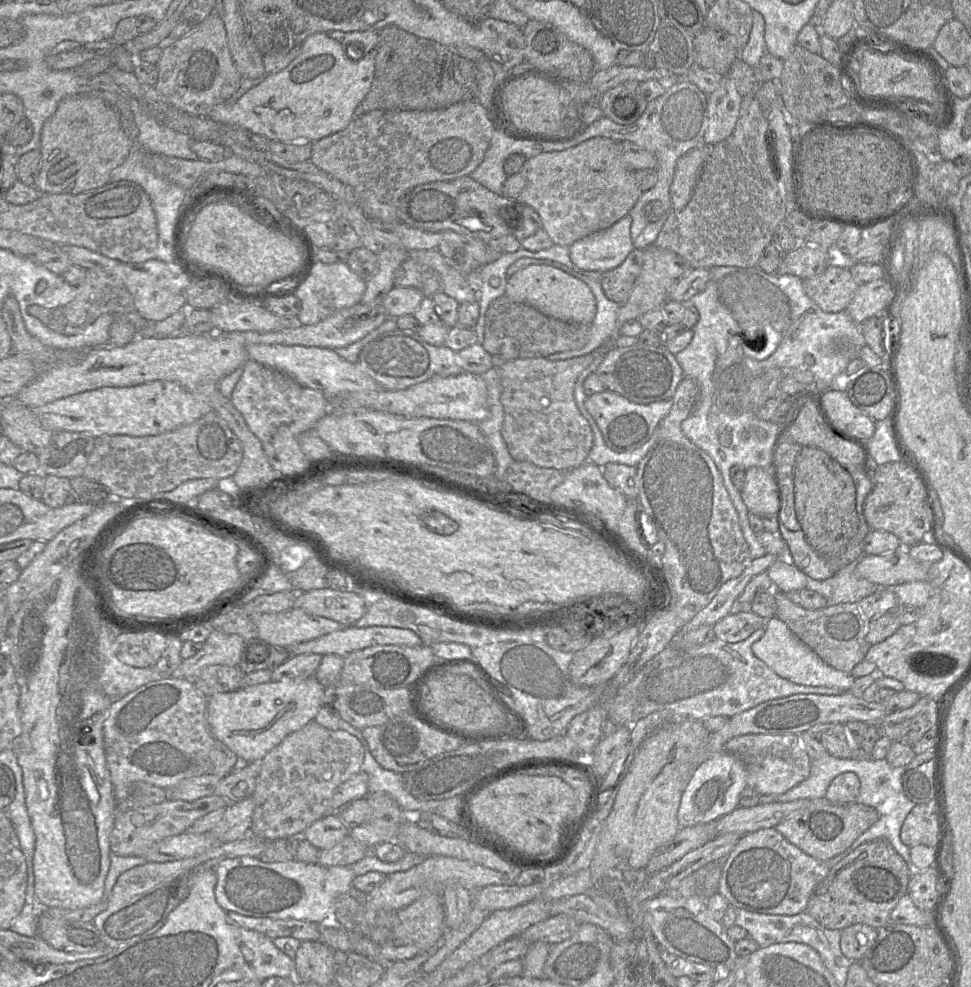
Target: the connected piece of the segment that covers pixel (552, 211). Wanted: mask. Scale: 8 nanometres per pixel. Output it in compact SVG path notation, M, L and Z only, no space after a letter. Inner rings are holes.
M597 136L563 151L543 152L529 158L518 173L506 178L503 196L534 208L541 217L542 228L554 244L570 246L579 239L609 228L628 215L642 193L635 171L622 163L621 142Z

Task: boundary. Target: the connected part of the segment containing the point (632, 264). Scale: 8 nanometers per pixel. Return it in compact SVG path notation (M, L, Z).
M633 249L616 268L603 272L600 285L605 296L622 305L628 299L644 262L644 251Z

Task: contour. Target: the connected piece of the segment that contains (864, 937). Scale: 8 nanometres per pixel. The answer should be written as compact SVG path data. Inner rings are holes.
M853 924L841 930L840 949L850 961L859 961L877 938L877 929Z

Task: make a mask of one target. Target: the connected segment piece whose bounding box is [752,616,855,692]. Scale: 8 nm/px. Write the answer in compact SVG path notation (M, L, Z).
M776 616L767 619L764 636L753 644L752 651L757 658L762 660L777 675L796 684L837 687L845 692L851 688L855 680L849 673L836 670L822 661Z

